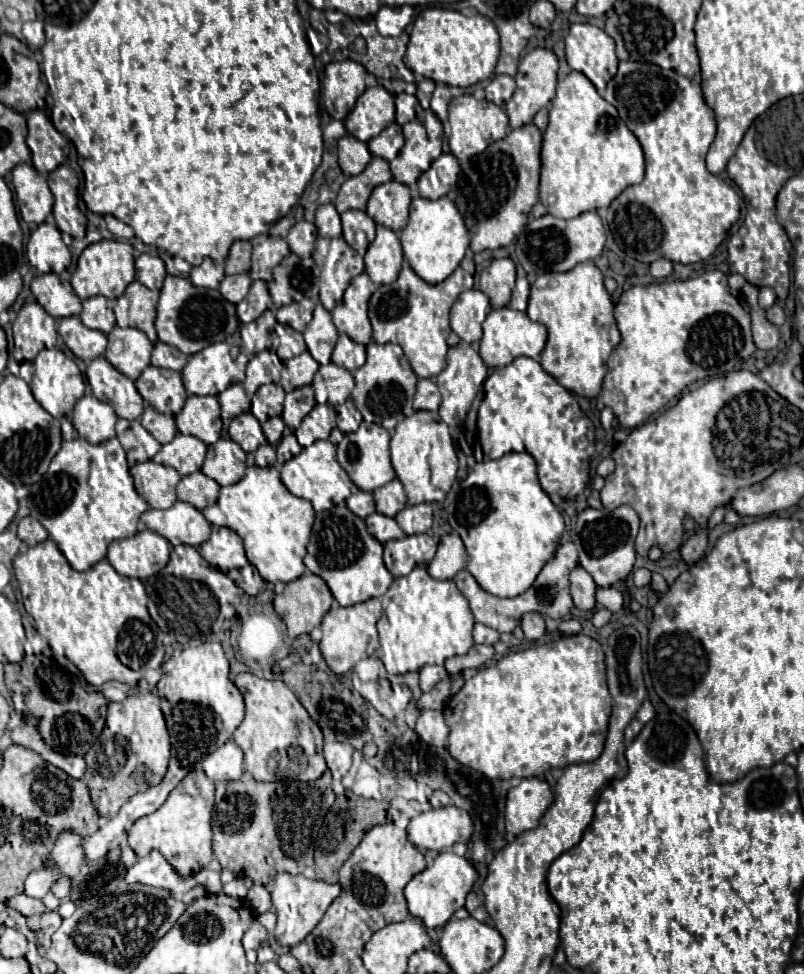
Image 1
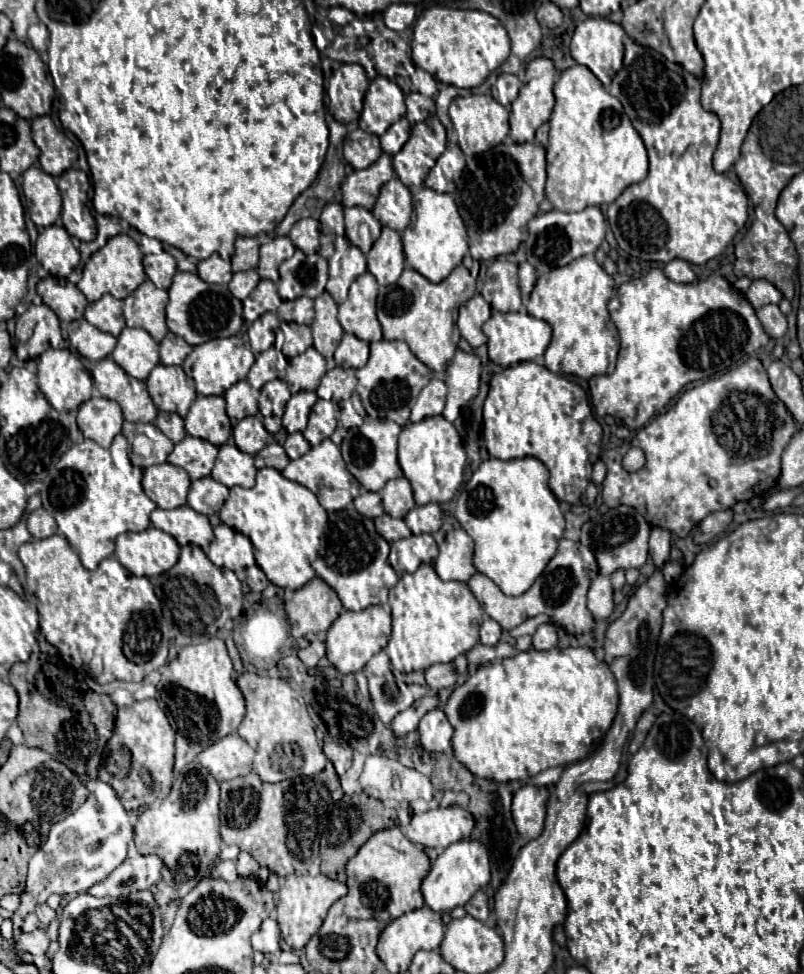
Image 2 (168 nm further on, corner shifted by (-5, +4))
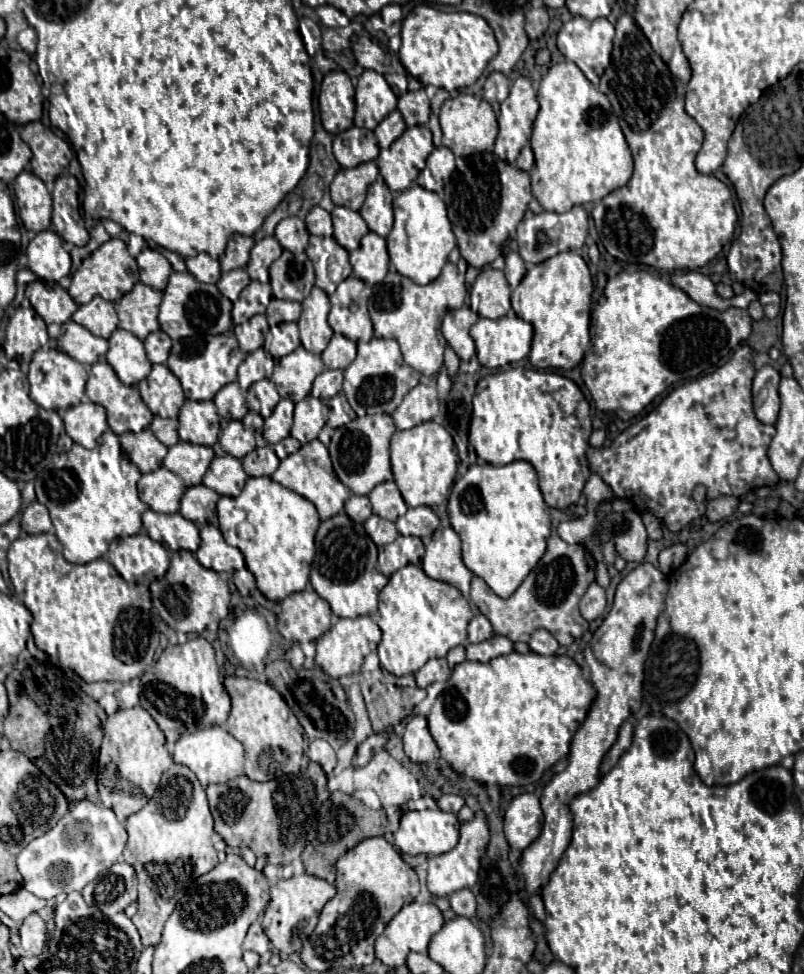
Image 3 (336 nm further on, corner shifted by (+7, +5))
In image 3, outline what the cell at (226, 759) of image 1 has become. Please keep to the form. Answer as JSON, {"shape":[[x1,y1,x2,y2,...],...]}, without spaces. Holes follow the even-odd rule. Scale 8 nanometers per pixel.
{"shape":[[210,727,200,729,194,733,182,733,178,743,174,745,174,761,186,765,190,771,196,773,202,787,210,783,226,783,238,775,242,775,242,763,244,763,244,749,242,745,228,733,224,727]]}

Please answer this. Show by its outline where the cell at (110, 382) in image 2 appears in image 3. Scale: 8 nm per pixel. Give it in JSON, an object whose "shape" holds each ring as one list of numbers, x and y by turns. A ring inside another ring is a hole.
{"shape":[[102,359,102,361,96,361,92,367,90,367,90,375,88,375,88,381,86,381,86,395,90,401,102,405,108,413,108,425,110,429,120,435,120,433,126,433,126,431,142,431,150,425,152,421,152,413,150,409,144,405,138,389,134,385,124,385,118,375,114,373,114,369]]}

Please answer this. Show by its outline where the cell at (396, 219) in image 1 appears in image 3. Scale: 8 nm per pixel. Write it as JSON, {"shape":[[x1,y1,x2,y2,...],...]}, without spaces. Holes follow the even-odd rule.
{"shape":[[378,177,370,187,366,201,360,209,360,215,366,219,370,231,378,233,380,237,386,237,392,231,394,225,394,213,392,213,392,191,386,187,384,179]]}

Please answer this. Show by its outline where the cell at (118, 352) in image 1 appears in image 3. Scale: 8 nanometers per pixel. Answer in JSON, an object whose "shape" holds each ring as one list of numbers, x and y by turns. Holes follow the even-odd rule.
{"shape":[[116,329,110,335,108,343,110,343,110,349,106,353,106,361,112,365,112,369,116,371,122,383,136,385,150,373,152,363,146,357,144,345,130,331]]}

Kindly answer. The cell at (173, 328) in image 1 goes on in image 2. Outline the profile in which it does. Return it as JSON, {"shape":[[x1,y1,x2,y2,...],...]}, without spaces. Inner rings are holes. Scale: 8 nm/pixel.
{"shape":[[176,272,168,292,170,292,170,302,166,306,166,324,170,332,184,338,190,346,204,344,206,340,212,338,234,336,244,324,242,302,230,294,228,286,208,284,198,274]]}

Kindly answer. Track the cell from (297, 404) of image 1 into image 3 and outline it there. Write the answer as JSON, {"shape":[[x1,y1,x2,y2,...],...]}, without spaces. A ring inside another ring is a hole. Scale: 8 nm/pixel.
{"shape":[[280,399,280,403,274,407,272,415,266,419,262,433,270,445,274,445,274,443,278,443,290,435,292,411,294,411,294,401,292,399]]}

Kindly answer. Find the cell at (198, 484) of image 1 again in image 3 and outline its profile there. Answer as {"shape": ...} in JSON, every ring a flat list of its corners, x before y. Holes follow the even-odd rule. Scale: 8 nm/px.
{"shape":[[206,485,188,487,182,501,180,501,180,513,186,519,202,525,216,515,216,501,218,499,220,499,220,495,212,489,208,489]]}

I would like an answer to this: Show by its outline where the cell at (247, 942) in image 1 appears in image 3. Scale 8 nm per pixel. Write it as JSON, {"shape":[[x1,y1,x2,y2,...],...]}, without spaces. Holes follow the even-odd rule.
{"shape":[[256,921,250,925,248,929,248,935,244,939,244,949,250,949,250,951,256,951,258,955,264,955,270,951,270,939,266,937,262,925]]}

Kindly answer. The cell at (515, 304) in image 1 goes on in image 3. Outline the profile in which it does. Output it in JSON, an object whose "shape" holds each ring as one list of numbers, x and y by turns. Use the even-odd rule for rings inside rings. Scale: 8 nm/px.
{"shape":[[508,253,506,255,506,267,504,267,504,275,510,283,510,287,518,287,518,283,522,281,522,277,526,275,526,263,522,261,522,257,518,253]]}

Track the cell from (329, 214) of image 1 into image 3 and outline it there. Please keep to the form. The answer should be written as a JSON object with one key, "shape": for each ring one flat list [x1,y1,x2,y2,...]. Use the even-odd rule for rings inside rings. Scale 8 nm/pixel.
{"shape":[[312,207,310,213,306,215,306,227,310,235,322,235,330,237,332,235,332,217,326,209,322,207]]}

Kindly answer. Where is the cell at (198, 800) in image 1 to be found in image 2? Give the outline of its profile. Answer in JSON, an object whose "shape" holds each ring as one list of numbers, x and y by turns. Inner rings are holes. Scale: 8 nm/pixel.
{"shape":[[194,760,186,768,182,768,182,772,176,776,168,798,152,804,148,810,144,810,140,814,140,818,134,826,136,850,140,854,160,856,168,868,168,870,162,870,162,888,156,888,156,892,154,892,154,900,158,902,160,908,166,908,172,900,184,898,202,878,206,878,210,872,214,872,214,866,220,860,218,856,220,856,220,844,222,844,218,800,220,800,218,782,214,780,214,776,210,776,210,772,202,764,198,764,198,760]]}

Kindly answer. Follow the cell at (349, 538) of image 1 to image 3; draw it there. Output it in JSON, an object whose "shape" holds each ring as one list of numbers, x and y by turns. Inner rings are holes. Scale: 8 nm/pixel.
{"shape":[[344,511,320,523,316,531,316,557,310,569,314,591,326,599,332,613,338,617,370,615,378,609,378,593,388,583,388,577,378,571,378,551,364,527,354,523]]}

